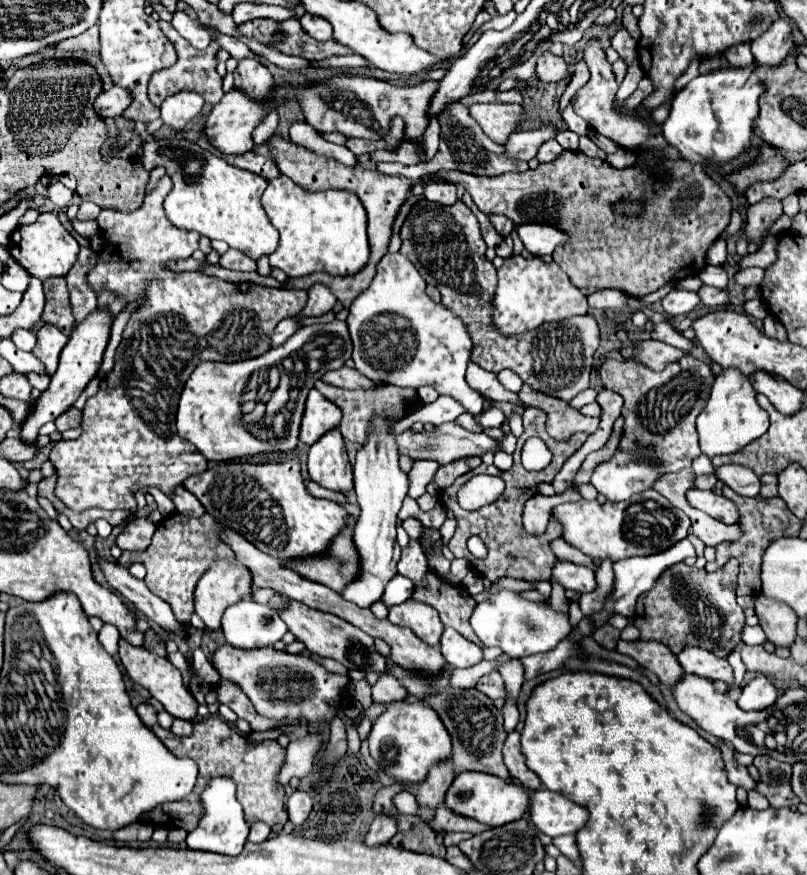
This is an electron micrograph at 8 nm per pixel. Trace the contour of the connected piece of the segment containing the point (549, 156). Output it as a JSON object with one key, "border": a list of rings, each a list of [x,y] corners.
{"border":[[[550,140],[548,144],[542,144],[542,148],[540,148],[540,152],[538,152],[536,158],[538,158],[540,164],[544,164],[544,162],[552,162],[552,160],[556,160],[562,152],[564,152],[562,146],[560,146],[556,140]]]}

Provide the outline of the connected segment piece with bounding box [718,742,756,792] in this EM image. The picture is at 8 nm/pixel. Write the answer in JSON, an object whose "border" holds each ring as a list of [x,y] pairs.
{"border":[[[722,742],[722,744],[718,744],[718,748],[720,748],[720,752],[722,752],[722,760],[724,760],[724,766],[726,766],[726,772],[728,772],[728,780],[730,780],[732,784],[744,788],[746,792],[754,790],[754,788],[756,788],[756,782],[750,778],[746,766],[742,766],[742,764],[738,764],[738,762],[734,760],[734,750],[732,750],[732,746],[728,746],[726,742]]]}

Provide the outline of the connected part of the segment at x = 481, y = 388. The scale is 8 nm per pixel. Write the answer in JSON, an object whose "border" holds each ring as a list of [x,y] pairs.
{"border":[[[474,362],[468,364],[466,382],[468,382],[468,386],[472,386],[480,396],[484,396],[484,398],[488,398],[488,400],[494,400],[494,402],[510,402],[510,404],[516,404],[516,406],[526,408],[526,406],[518,400],[518,394],[506,390],[506,388],[498,382],[498,376],[496,376],[494,372],[488,372],[488,370],[476,366]]]}

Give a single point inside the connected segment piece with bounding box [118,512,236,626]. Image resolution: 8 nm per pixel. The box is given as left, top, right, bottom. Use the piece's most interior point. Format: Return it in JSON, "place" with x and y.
{"place":[182,547]}

